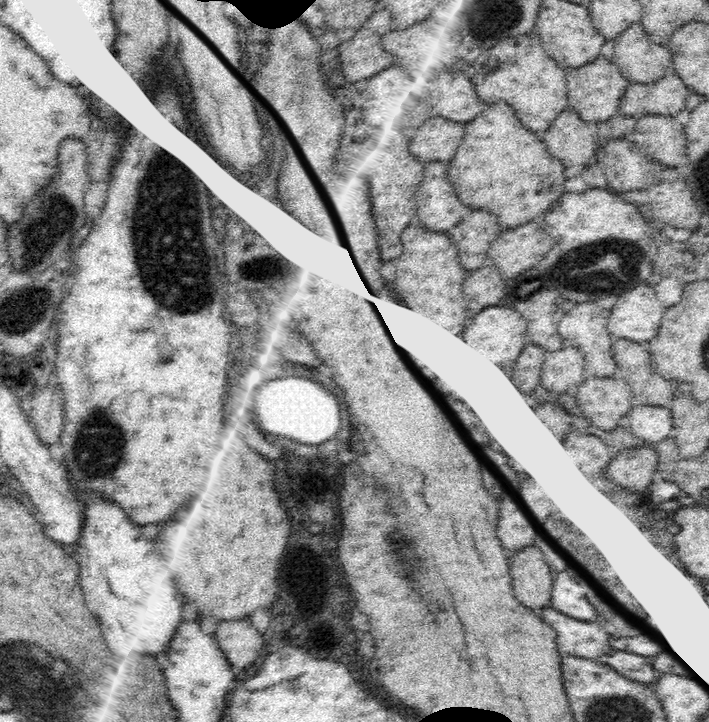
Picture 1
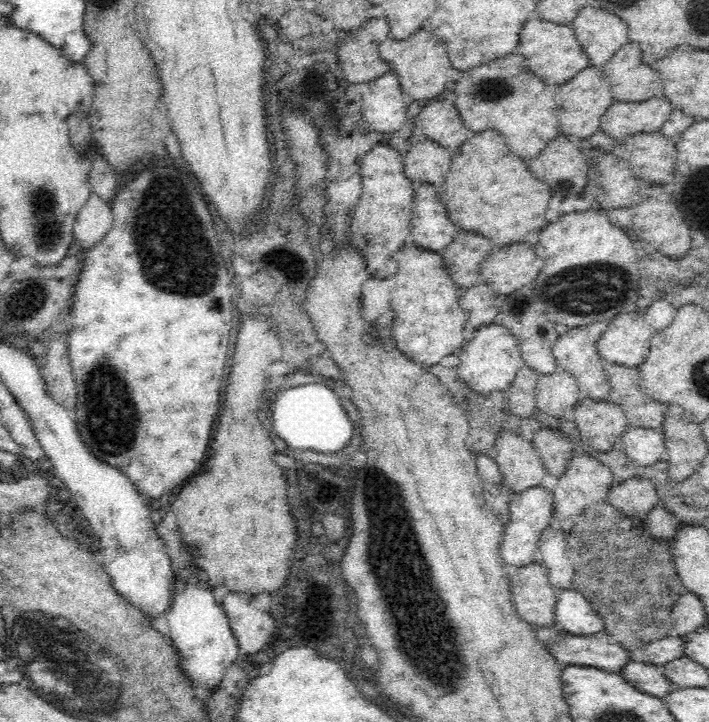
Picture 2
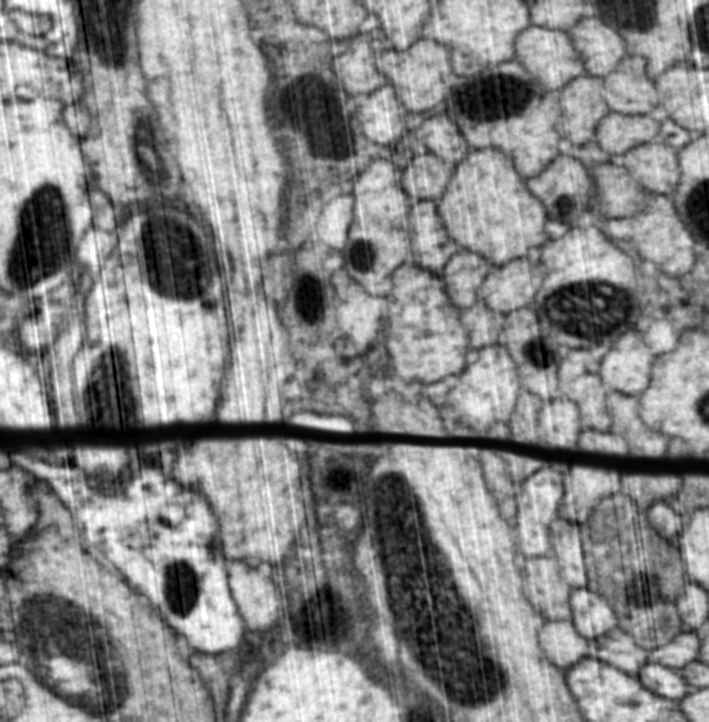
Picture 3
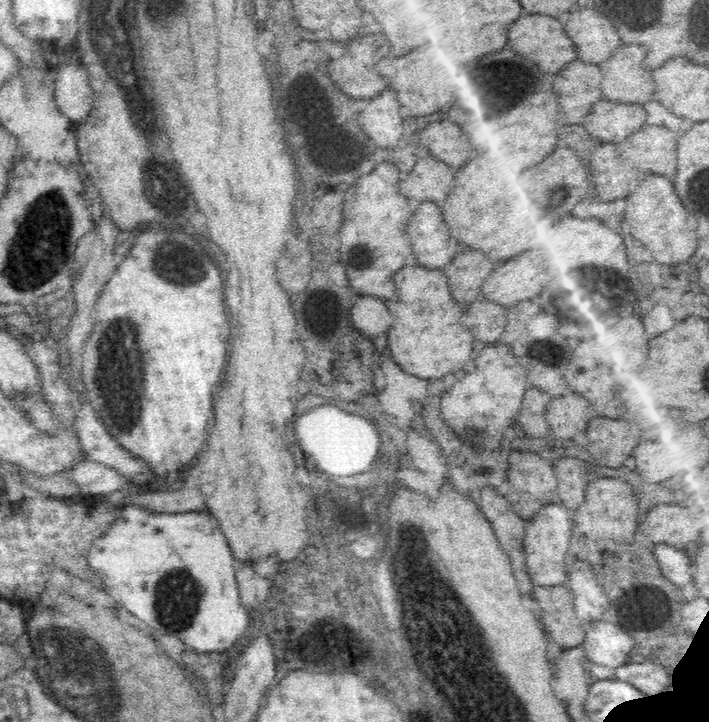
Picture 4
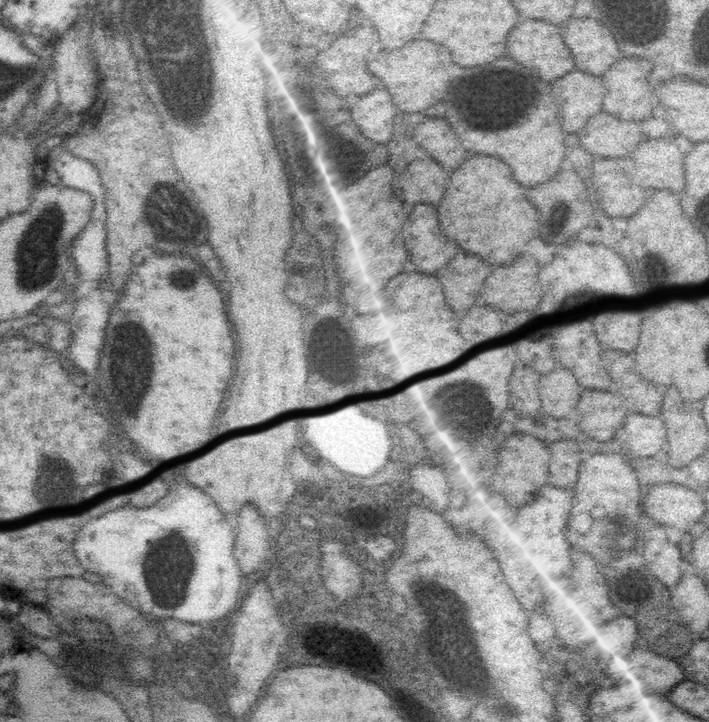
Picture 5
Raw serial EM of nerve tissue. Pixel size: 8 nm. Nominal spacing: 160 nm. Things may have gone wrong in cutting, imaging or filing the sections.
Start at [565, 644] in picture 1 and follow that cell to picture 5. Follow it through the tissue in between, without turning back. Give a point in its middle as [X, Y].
[663, 675]

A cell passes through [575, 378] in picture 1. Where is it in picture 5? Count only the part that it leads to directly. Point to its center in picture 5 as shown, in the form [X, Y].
[559, 393]

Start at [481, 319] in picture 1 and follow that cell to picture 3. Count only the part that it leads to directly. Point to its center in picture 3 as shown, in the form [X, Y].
[488, 391]

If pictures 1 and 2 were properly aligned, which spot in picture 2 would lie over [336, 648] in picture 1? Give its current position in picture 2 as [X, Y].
[332, 653]

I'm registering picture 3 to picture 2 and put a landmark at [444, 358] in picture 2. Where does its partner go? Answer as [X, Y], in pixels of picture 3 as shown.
[444, 372]

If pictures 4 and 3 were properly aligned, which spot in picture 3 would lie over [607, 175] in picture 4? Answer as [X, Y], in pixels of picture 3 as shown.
[610, 192]

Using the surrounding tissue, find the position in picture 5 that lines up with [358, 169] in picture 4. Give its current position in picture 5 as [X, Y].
[353, 163]

